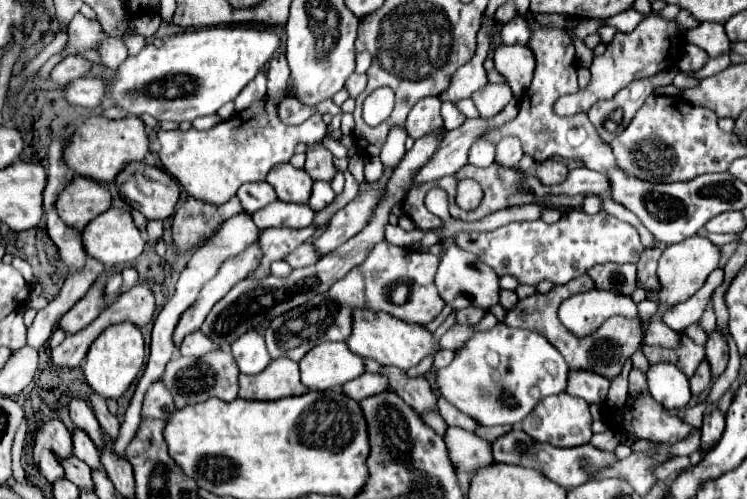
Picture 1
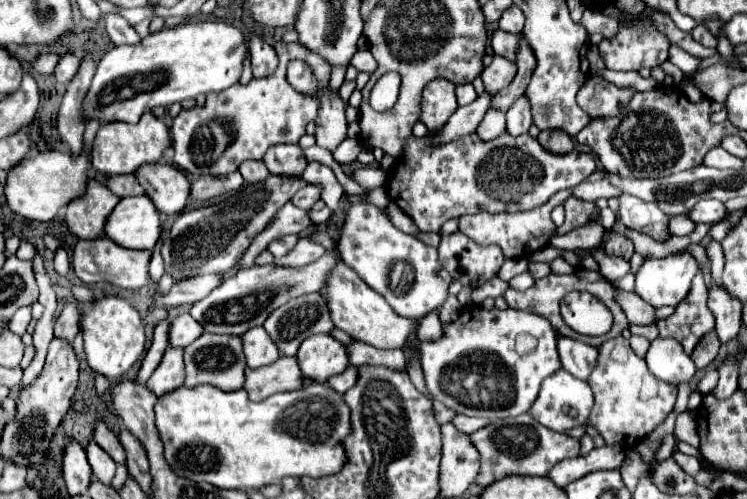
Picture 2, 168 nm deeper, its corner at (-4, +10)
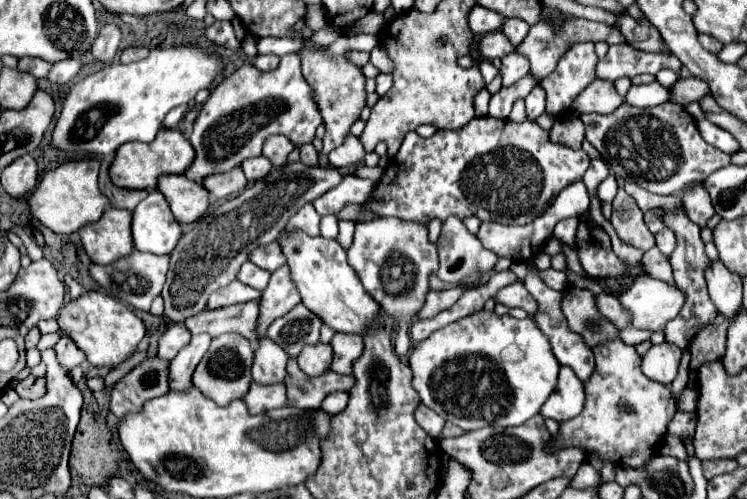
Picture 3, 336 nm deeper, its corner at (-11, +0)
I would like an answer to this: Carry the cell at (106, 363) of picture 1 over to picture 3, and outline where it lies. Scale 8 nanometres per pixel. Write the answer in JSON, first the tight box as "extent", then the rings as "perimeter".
{"extent":[57,292,145,370],"perimeter":[[[85,292],[77,300],[71,300],[61,308],[57,322],[61,330],[85,352],[89,364],[97,368],[109,366],[115,370],[119,364],[127,362],[137,352],[137,346],[145,336],[143,320],[135,316],[127,304],[103,292]]]}

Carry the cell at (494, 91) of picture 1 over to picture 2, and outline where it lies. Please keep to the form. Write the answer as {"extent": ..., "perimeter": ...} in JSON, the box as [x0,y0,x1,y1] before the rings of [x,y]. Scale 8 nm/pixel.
{"extent":[482,56,516,94],"perimeter":[[[494,56],[492,64],[488,68],[484,68],[484,72],[482,72],[484,86],[490,94],[498,94],[502,88],[506,88],[514,76],[516,76],[516,64],[508,62],[508,58],[500,58],[500,56]]]}

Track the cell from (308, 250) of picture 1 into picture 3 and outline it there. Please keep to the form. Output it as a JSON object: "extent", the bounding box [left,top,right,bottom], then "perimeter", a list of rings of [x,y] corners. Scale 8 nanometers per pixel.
{"extent":[251,242,287,272],"perimeter":[[[273,242],[263,248],[255,248],[255,252],[251,252],[251,262],[257,264],[259,268],[275,272],[279,266],[283,266],[287,262],[287,258],[285,258],[279,242]]]}

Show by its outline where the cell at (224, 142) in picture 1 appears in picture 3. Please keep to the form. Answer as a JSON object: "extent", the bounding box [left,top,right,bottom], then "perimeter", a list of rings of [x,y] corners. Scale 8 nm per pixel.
{"extent":[185,54,321,182],"perimeter":[[[287,54],[275,72],[259,72],[255,66],[245,64],[233,76],[225,78],[203,104],[189,142],[195,150],[195,160],[185,176],[201,182],[211,174],[229,172],[249,158],[261,156],[263,144],[269,136],[283,134],[295,148],[311,144],[317,126],[321,126],[319,110],[311,100],[311,88],[301,74],[299,54]]]}

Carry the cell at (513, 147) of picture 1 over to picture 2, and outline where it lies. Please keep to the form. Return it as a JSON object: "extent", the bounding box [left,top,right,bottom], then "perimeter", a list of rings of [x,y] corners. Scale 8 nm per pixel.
{"extent":[506,96,532,136],"perimeter":[[[520,96],[506,112],[506,118],[508,118],[508,126],[506,130],[512,134],[512,136],[520,136],[524,132],[528,132],[530,124],[532,124],[532,110],[528,106],[528,98]]]}

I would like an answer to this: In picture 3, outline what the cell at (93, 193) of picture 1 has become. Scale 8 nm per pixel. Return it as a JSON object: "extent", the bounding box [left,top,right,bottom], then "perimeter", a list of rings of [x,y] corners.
{"extent":[79,206,133,264],"perimeter":[[[109,206],[97,222],[79,228],[79,236],[91,262],[111,264],[133,250],[131,212]]]}

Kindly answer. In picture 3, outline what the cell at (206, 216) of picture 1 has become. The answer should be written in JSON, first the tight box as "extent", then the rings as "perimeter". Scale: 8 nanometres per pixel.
{"extent":[203,168,247,198],"perimeter":[[[233,168],[231,172],[209,176],[207,180],[203,180],[203,186],[209,190],[213,198],[229,198],[245,190],[247,178],[243,176],[241,168]]]}

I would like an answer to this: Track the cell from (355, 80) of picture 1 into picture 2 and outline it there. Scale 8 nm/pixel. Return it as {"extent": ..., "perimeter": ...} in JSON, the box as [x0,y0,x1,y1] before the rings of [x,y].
{"extent":[352,50,376,72],"perimeter":[[[358,50],[354,56],[352,56],[352,66],[356,66],[360,72],[374,72],[376,70],[376,60],[374,56],[370,54],[370,50]]]}

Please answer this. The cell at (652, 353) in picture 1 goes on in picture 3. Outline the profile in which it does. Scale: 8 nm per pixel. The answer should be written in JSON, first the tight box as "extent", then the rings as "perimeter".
{"extent":[663,210,717,350],"perimeter":[[[663,210],[663,212],[667,212],[671,230],[677,236],[677,248],[669,258],[671,266],[673,266],[673,274],[675,274],[675,284],[679,288],[683,288],[683,292],[687,292],[687,302],[685,302],[683,310],[679,312],[679,316],[675,320],[671,320],[665,326],[665,340],[669,344],[679,346],[681,350],[689,350],[695,334],[699,330],[703,330],[705,326],[709,326],[711,320],[715,320],[715,316],[717,316],[715,306],[711,304],[711,300],[707,296],[707,280],[705,280],[705,272],[711,268],[711,260],[705,254],[705,242],[701,240],[701,228],[697,224],[691,224],[691,220],[687,220],[687,214],[683,210],[677,210],[677,212]]]}

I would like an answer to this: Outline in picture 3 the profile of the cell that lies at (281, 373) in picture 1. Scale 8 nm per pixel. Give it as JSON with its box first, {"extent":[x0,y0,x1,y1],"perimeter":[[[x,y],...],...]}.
{"extent":[245,382,287,414],"perimeter":[[[251,382],[251,388],[245,396],[245,404],[251,414],[259,412],[269,412],[273,408],[283,408],[287,406],[287,386],[281,384],[255,384]]]}

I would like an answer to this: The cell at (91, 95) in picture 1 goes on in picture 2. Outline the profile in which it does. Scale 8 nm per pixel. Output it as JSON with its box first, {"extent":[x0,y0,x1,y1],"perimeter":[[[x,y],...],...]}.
{"extent":[54,54,80,84],"perimeter":[[[62,54],[60,62],[56,64],[56,70],[54,70],[56,80],[62,84],[68,84],[72,80],[72,76],[76,74],[78,66],[80,66],[80,58],[76,58],[74,54]]]}

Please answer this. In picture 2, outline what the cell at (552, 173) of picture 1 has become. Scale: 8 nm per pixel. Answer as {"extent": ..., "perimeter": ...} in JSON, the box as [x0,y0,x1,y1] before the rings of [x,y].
{"extent":[538,130,574,154],"perimeter":[[[542,130],[538,136],[540,144],[556,154],[568,154],[574,150],[574,140],[564,134],[564,130]]]}

